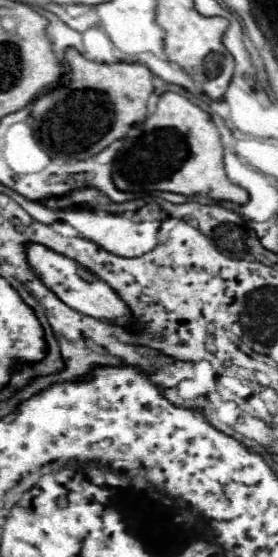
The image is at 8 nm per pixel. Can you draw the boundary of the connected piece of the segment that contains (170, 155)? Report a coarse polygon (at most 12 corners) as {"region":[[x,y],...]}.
{"region":[[162,93],[128,133],[122,191],[248,203],[224,173],[218,127]]}

